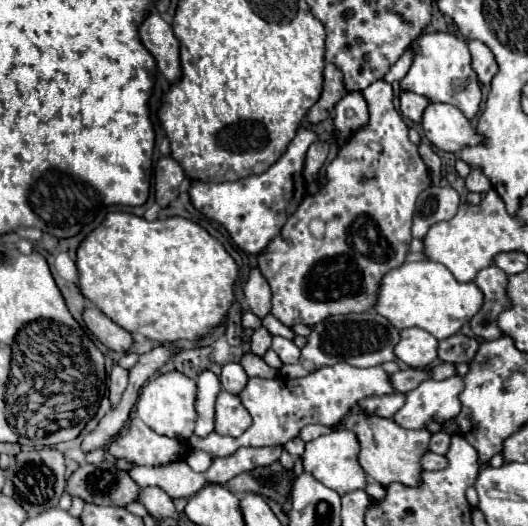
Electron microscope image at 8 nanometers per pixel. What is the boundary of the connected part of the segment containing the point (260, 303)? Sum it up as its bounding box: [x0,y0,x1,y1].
[244,268,272,320]

